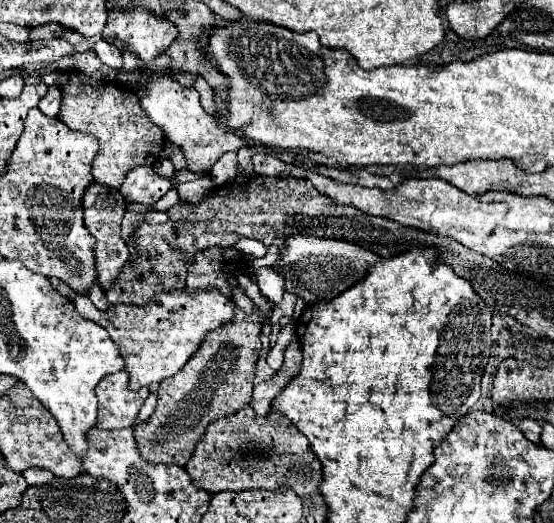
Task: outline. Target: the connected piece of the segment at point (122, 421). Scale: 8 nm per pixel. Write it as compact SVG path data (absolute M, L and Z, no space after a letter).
M117 372L117 374L109 374L107 378L103 378L97 386L97 396L99 396L99 422L97 428L129 428L135 424L135 418L139 416L139 410L145 402L145 398L149 396L149 388L143 390L129 390L127 388L127 374L125 372Z

